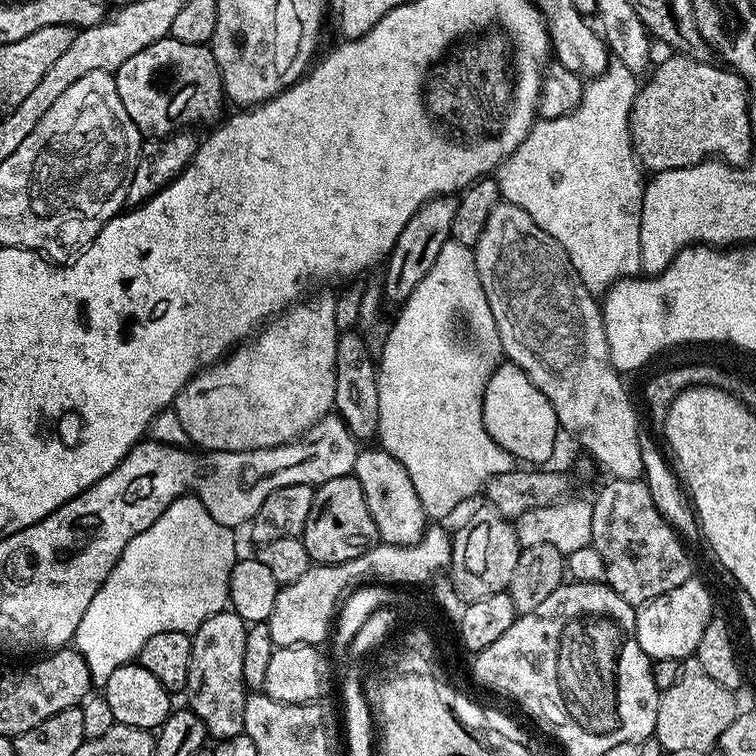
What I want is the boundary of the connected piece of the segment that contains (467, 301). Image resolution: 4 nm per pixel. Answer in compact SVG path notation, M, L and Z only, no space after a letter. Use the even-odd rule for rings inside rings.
M448 240L446 246L438 253L438 259L434 266L430 266L426 278L414 286L414 294L406 298L404 303L399 305L396 321L384 340L384 349L378 352L378 363L376 366L376 381L378 382L378 437L379 447L389 452L402 466L406 466L406 474L410 474L410 482L414 482L414 490L418 490L418 502L422 502L422 510L433 521L440 522L443 516L448 516L459 504L464 504L476 491L478 493L485 487L485 484L492 475L504 474L514 468L514 461L510 453L502 450L484 425L484 391L494 374L494 370L504 356L504 347L498 334L498 326L494 322L494 314L490 314L490 302L486 302L486 290L482 290L482 282L478 278L478 266L476 265L476 254L473 249L462 246L462 242Z

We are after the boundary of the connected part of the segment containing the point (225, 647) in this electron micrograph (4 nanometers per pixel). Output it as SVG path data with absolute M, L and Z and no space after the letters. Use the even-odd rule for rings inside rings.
M225 610L206 618L198 630L191 633L190 674L186 689L187 707L202 720L209 737L225 740L244 731L244 698L242 653L246 646L248 625L237 612Z

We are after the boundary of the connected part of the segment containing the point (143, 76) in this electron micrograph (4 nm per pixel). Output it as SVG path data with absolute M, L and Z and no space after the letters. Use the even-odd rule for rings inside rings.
M171 38L159 40L146 46L146 50L138 50L134 58L126 58L126 62L118 66L114 75L118 86L118 98L122 98L126 114L130 114L136 129L148 138L170 136L173 132L191 129L196 126L192 124L204 124L207 120L219 121L220 111L223 110L224 104L226 105L220 67L211 47L206 44L178 42Z

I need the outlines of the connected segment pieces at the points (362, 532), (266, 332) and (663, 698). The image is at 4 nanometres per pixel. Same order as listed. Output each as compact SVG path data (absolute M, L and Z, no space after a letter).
M356 476L332 478L315 489L313 504L310 506L310 514L306 518L302 535L302 541L312 562L317 564L341 564L350 558L358 558L369 546L375 545L377 540L374 520L370 517L370 510L366 507L366 494L362 494L362 486L359 485Z
M332 300L293 303L256 335L237 343L231 352L197 371L176 396L174 410L189 441L205 452L237 452L282 446L297 440L334 408L336 377L336 304Z
M694 658L680 664L680 676L666 691L660 694L655 736L665 753L708 752L716 743L725 739L727 727L738 715L736 695L733 689L718 686L714 678L709 678L706 670L698 666Z

